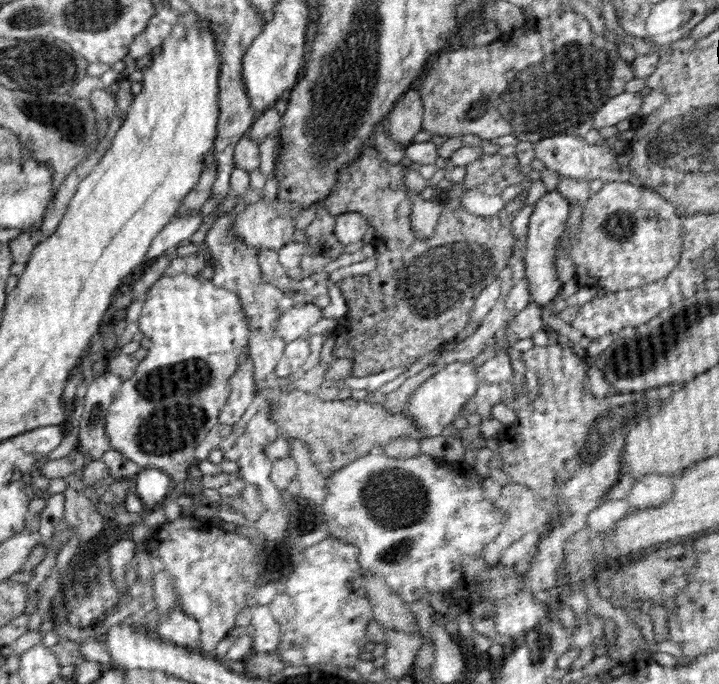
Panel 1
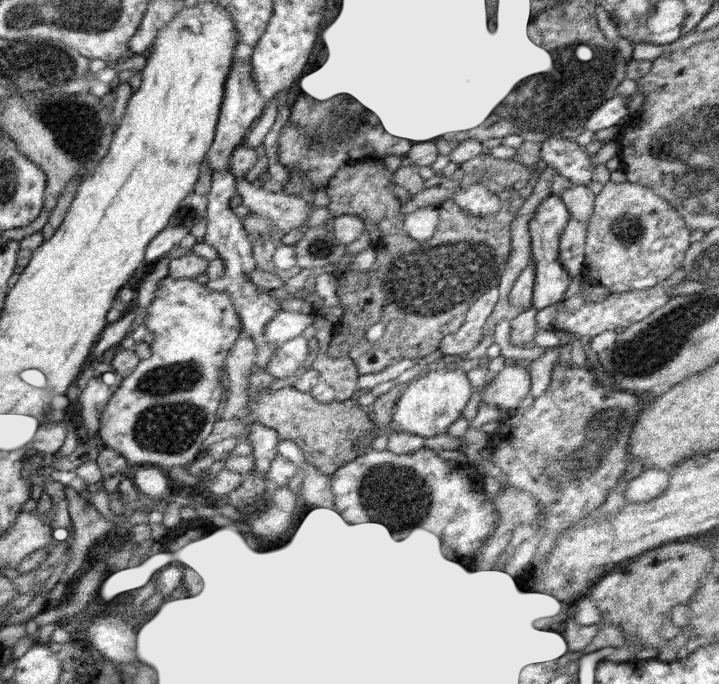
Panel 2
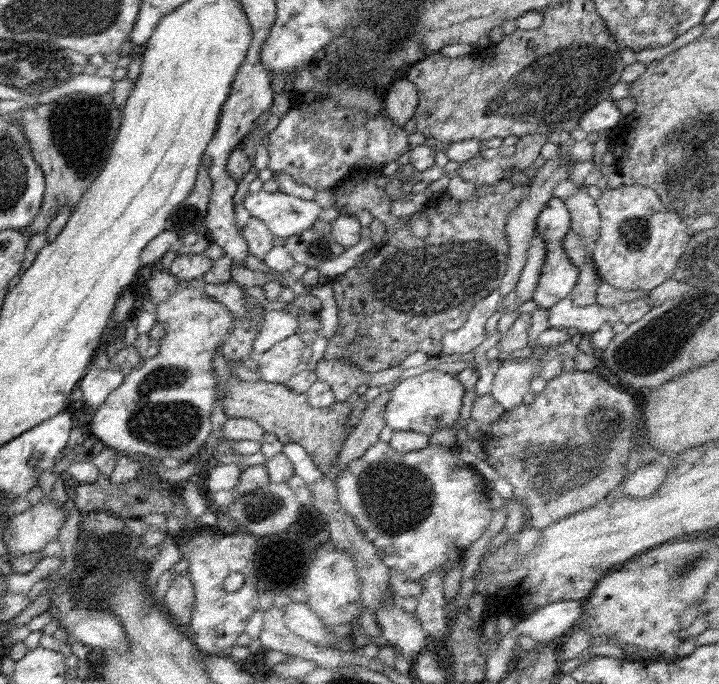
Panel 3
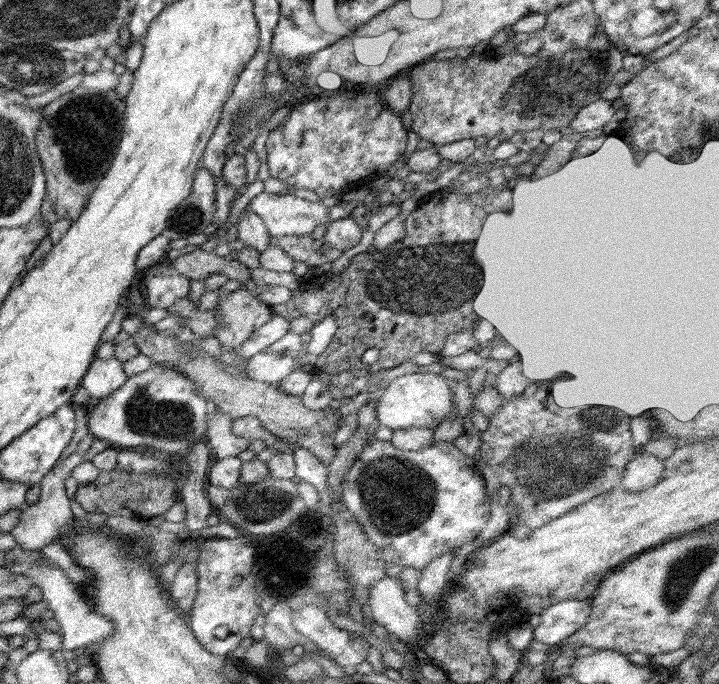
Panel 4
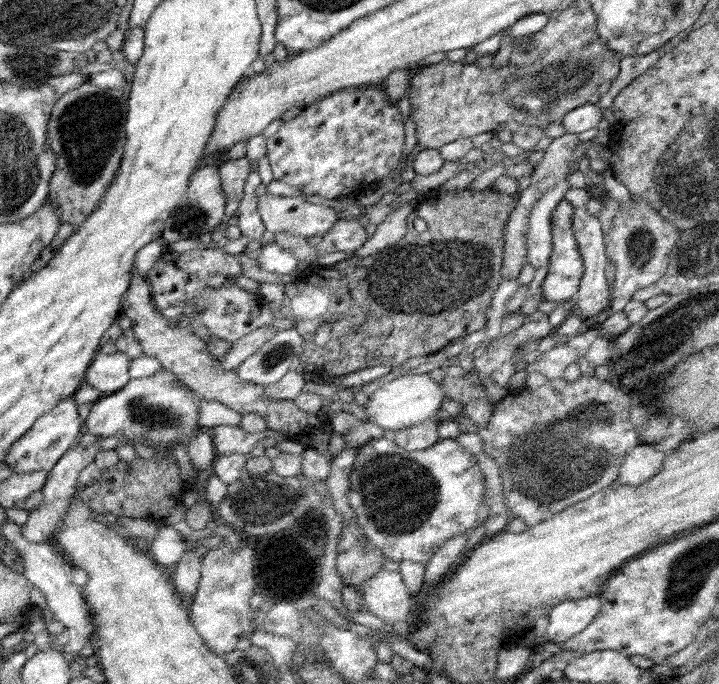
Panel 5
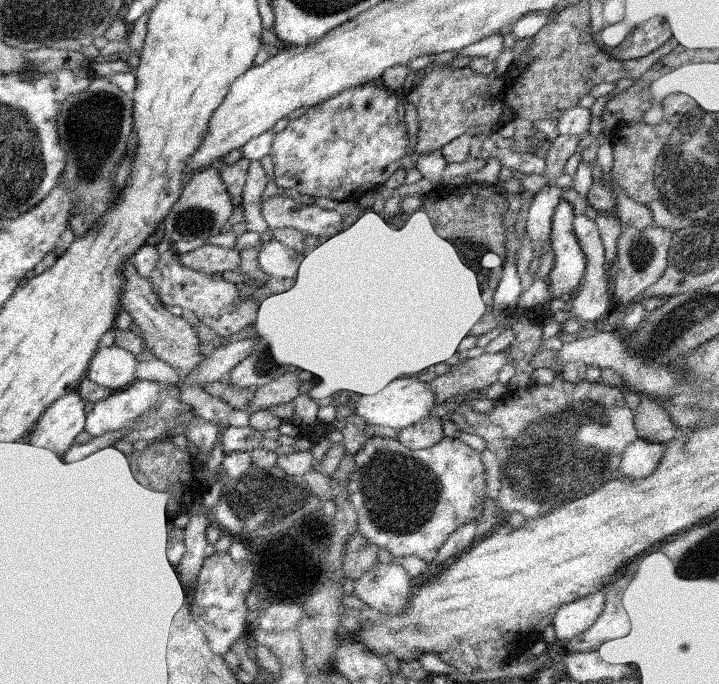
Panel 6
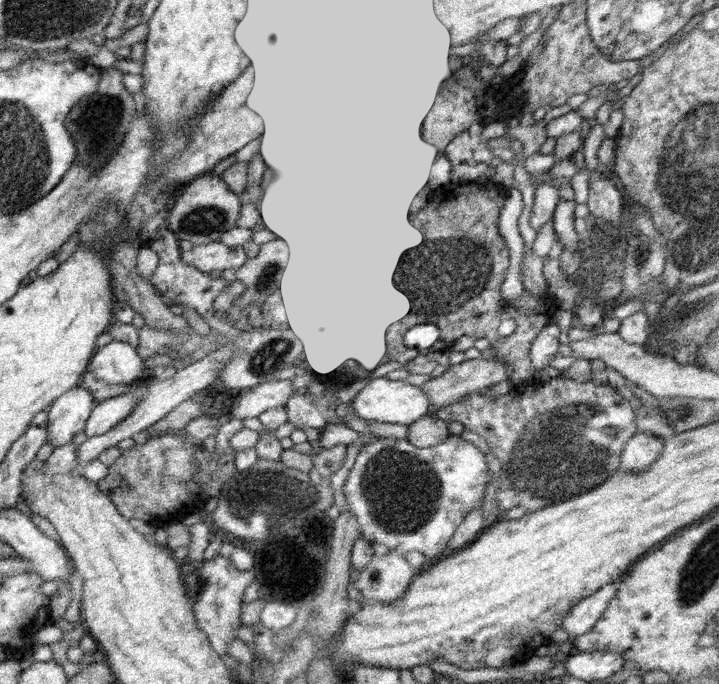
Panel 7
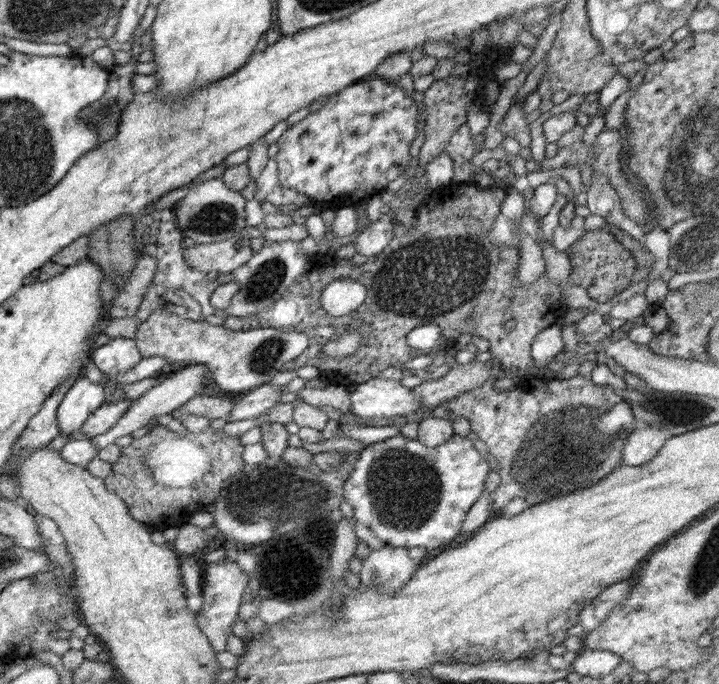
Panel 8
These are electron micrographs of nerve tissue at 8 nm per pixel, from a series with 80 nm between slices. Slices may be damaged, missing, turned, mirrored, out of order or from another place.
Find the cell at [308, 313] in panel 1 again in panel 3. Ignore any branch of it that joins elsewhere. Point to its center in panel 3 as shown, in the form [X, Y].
[277, 327]

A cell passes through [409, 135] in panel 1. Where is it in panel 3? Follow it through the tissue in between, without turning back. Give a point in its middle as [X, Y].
[401, 100]

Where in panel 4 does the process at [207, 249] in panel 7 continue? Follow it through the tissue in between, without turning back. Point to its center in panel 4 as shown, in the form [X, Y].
[199, 266]

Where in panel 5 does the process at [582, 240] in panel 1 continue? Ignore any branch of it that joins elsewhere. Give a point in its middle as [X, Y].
[640, 243]

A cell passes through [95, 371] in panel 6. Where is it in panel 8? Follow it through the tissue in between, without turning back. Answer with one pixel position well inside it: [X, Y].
[121, 355]

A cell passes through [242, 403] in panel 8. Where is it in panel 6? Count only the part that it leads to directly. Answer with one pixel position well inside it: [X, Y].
[286, 389]

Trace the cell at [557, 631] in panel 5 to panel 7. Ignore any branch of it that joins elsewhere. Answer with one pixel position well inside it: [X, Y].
[583, 618]

